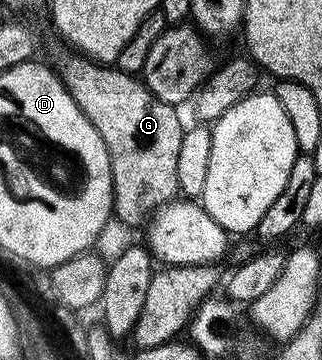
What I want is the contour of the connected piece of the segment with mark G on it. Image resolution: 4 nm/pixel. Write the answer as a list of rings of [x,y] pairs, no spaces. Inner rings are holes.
[[[69,52],[69,55],[61,62],[59,77],[61,83],[67,88],[67,92],[75,100],[75,104],[79,104],[83,116],[87,116],[87,120],[91,120],[91,124],[95,124],[95,132],[99,132],[99,136],[103,136],[103,144],[107,144],[107,161],[111,164],[111,176],[113,177],[113,213],[116,221],[126,222],[129,226],[137,226],[140,222],[141,225],[148,223],[149,219],[162,206],[166,206],[168,202],[174,201],[179,194],[179,144],[181,143],[183,125],[181,126],[180,116],[173,111],[176,109],[170,103],[159,100],[146,88],[144,81],[140,77],[125,74],[122,70],[117,69],[116,65],[95,62],[91,58],[86,58],[84,54]]]

